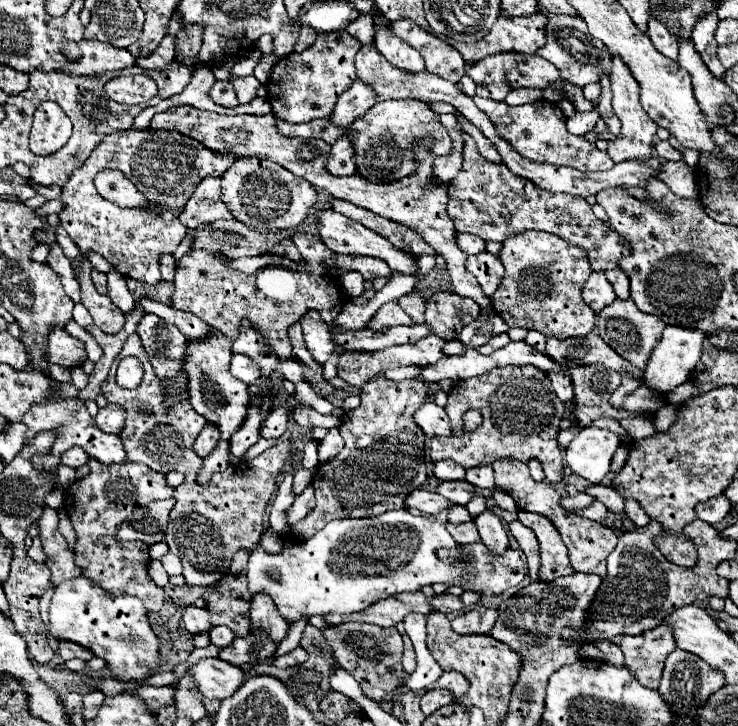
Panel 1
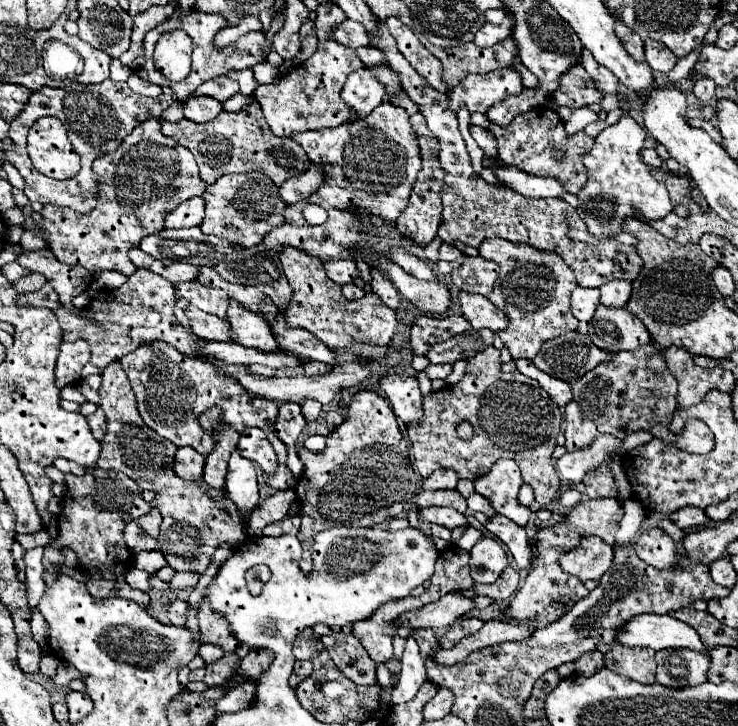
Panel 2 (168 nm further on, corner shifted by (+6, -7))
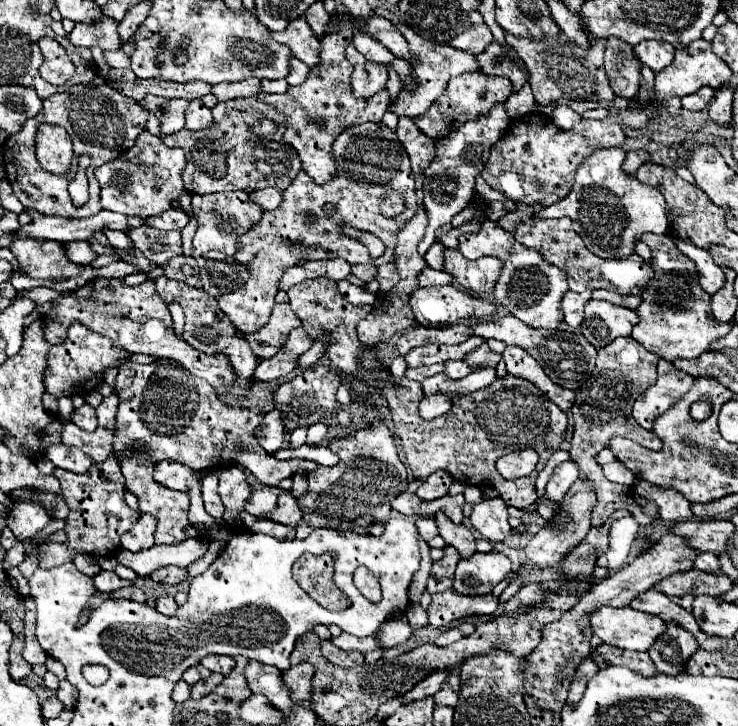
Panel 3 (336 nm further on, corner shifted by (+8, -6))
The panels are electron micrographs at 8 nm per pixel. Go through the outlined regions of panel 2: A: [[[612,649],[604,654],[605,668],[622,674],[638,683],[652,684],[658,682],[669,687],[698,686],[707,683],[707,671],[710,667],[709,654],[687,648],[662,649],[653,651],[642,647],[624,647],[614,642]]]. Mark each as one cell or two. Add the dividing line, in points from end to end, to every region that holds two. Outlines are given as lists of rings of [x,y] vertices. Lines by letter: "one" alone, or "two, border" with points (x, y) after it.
A: two, border (655, 651), (656, 669), (654, 678), (656, 681)

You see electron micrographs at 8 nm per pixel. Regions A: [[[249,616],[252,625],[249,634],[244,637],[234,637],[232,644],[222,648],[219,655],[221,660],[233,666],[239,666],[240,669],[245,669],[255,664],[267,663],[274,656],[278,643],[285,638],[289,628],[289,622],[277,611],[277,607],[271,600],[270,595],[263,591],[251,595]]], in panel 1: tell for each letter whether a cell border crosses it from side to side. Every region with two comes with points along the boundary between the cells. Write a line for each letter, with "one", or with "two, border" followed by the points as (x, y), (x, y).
A: two, border (252, 628), (260, 627), (277, 643)

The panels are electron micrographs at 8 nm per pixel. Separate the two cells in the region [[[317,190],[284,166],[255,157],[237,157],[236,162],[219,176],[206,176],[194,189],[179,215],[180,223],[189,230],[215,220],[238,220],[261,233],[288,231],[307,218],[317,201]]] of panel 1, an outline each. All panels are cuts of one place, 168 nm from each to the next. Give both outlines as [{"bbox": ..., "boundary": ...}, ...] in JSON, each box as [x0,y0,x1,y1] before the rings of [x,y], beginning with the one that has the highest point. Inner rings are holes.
[{"bbox":[221,157,317,233],"boundary":[[[237,157],[221,176],[222,201],[234,218],[261,233],[288,231],[307,218],[317,201],[317,190],[284,166],[255,157]]]},{"bbox":[179,175,234,230],"boundary":[[[210,175],[206,176],[206,179],[200,180],[190,200],[184,205],[184,209],[179,215],[180,223],[189,230],[196,230],[200,225],[210,224],[215,220],[234,220],[234,215],[228,211],[228,206],[221,199],[222,194],[221,177]]]}]

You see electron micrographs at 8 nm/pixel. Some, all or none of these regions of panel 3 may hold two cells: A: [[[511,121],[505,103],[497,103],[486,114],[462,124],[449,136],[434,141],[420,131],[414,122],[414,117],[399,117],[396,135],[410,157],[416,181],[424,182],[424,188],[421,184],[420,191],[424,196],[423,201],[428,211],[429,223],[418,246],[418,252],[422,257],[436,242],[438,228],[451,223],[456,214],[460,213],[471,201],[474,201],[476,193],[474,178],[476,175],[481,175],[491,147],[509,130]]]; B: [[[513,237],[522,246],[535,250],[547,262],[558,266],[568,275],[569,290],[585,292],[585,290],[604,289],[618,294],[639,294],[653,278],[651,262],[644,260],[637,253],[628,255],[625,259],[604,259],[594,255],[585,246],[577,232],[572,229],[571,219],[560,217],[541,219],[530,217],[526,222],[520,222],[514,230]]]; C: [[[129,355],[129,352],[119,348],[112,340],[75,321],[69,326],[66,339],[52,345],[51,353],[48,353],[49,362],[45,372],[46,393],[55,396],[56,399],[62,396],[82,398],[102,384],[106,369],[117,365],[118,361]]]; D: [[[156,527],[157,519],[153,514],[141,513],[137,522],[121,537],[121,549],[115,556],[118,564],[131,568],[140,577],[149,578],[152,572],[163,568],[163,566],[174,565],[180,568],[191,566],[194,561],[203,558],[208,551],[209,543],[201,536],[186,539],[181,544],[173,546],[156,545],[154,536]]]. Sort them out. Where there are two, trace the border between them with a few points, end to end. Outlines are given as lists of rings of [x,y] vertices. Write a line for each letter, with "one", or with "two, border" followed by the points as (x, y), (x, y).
A: two, border (436, 141), (435, 156), (424, 170), (421, 180)
B: one
C: one
D: two, border (155, 545), (140, 551), (131, 551), (123, 546), (121, 547)

